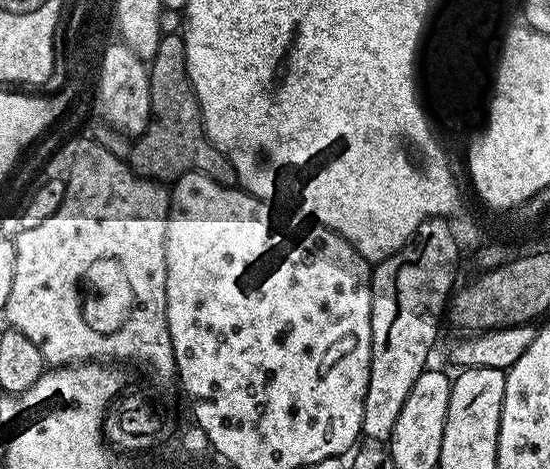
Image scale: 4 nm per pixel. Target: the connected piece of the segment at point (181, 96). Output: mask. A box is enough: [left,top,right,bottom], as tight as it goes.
[128,32,238,185]

